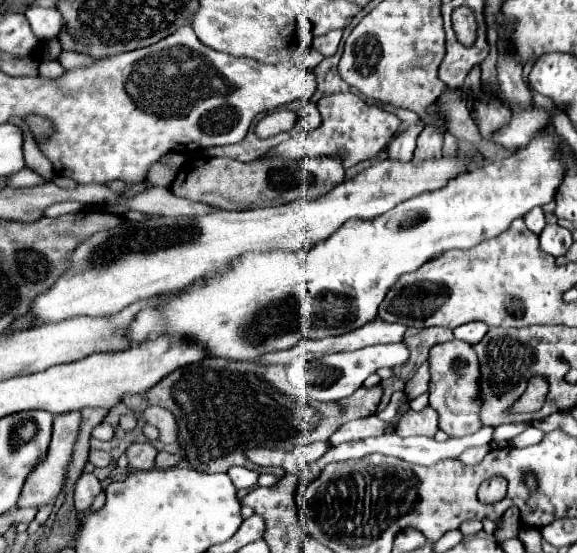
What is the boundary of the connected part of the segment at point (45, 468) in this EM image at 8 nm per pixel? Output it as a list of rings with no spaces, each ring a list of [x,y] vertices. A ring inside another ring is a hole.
[[[67,411],[67,415],[55,415],[55,421],[53,421],[53,439],[51,439],[47,457],[27,477],[27,481],[23,485],[23,491],[21,491],[21,497],[17,501],[17,507],[21,507],[21,509],[23,507],[37,507],[39,509],[39,507],[49,505],[49,503],[53,503],[57,499],[57,495],[59,495],[59,491],[63,489],[63,483],[65,483],[67,467],[71,463],[73,445],[75,445],[77,435],[79,435],[79,425],[81,425],[81,413],[79,411]]]

